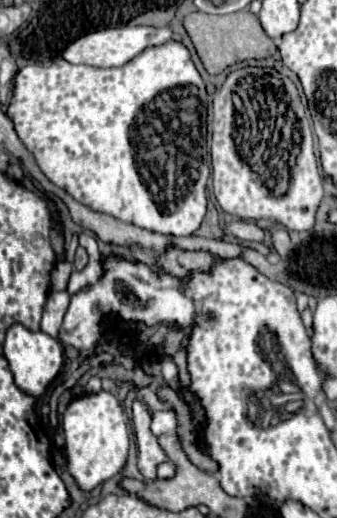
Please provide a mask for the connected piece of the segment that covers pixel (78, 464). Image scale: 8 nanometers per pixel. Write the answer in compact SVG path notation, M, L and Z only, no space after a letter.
M100 391L74 399L64 413L62 429L66 437L68 471L74 477L78 489L92 491L94 487L122 473L130 449L130 431L124 411L112 393Z

